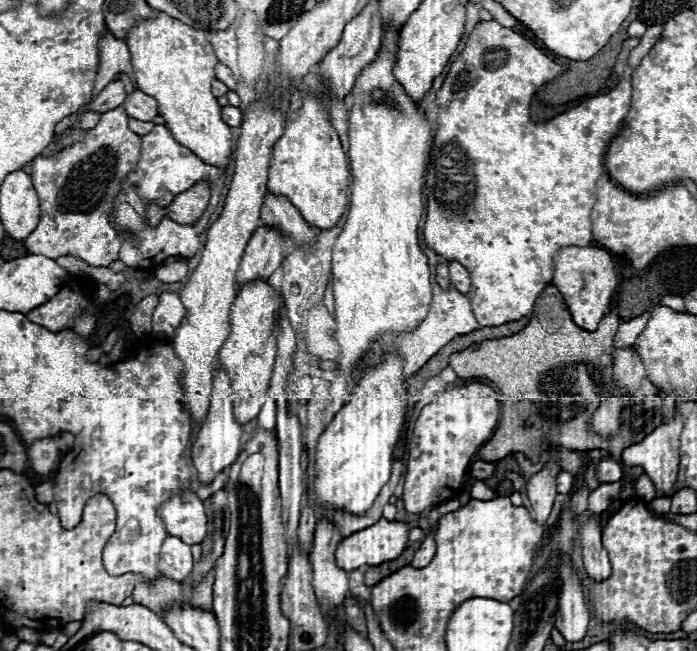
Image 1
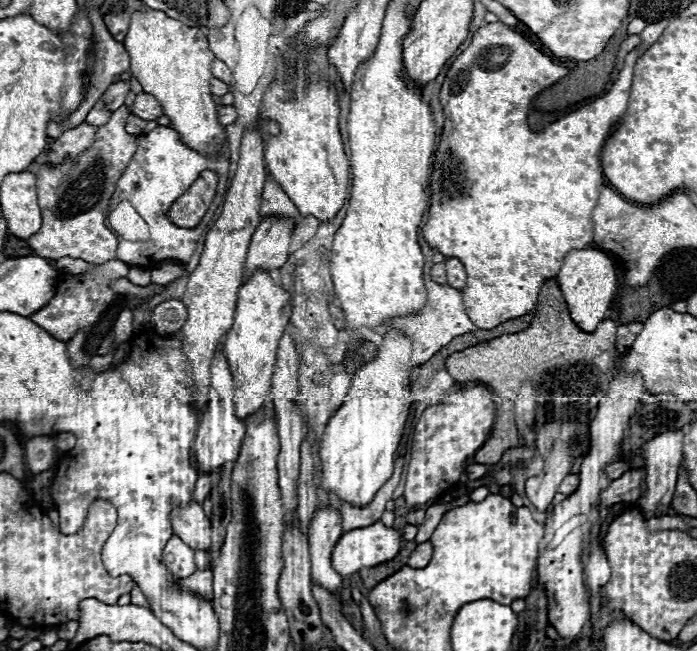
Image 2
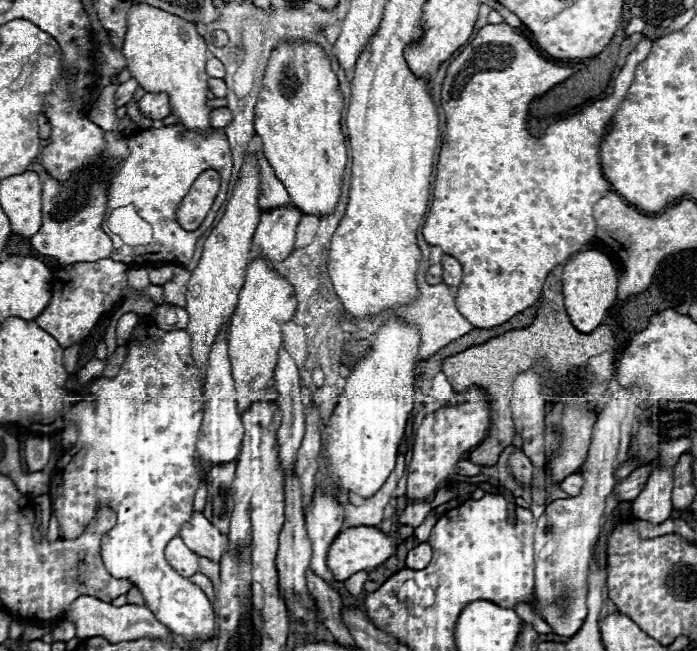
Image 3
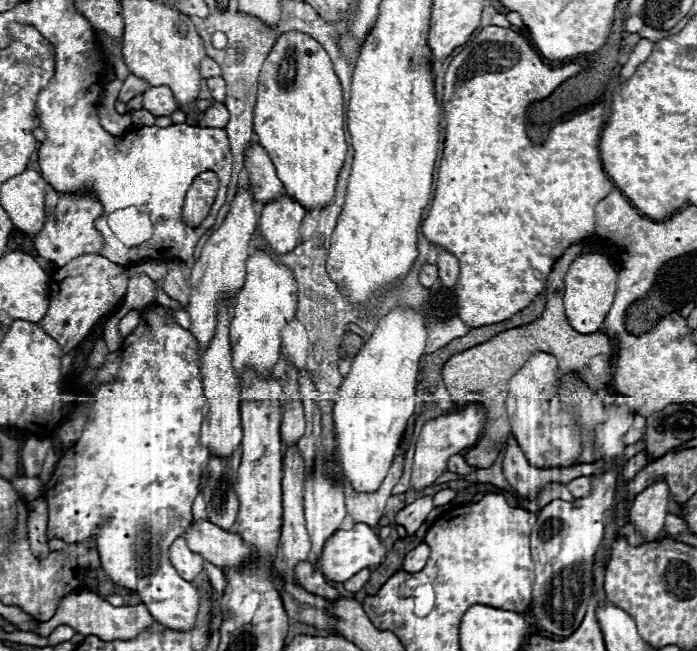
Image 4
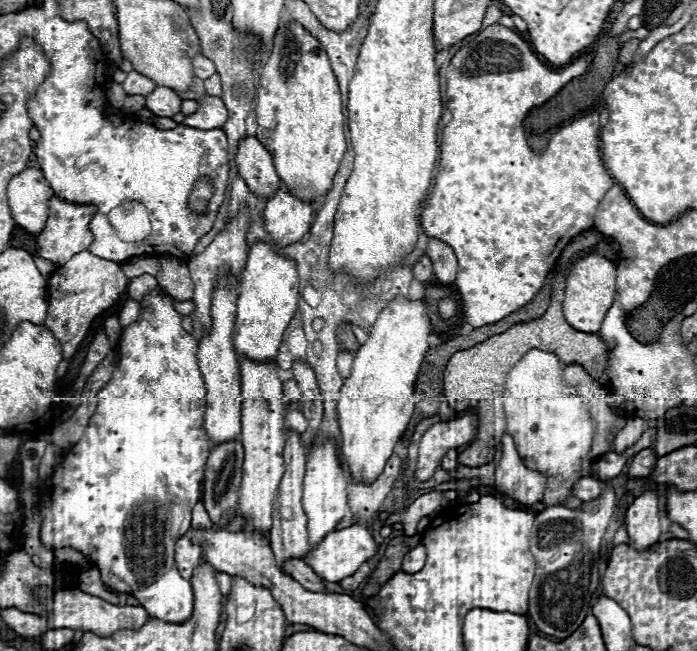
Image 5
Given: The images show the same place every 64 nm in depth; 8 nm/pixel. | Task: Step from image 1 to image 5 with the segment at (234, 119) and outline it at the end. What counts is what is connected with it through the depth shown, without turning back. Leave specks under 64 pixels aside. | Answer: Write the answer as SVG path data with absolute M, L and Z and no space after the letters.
M204 96L200 102L200 108L196 114L184 118L184 126L190 128L200 128L200 130L212 130L212 128L222 128L224 122L228 120L228 110L224 108L224 102L220 98Z

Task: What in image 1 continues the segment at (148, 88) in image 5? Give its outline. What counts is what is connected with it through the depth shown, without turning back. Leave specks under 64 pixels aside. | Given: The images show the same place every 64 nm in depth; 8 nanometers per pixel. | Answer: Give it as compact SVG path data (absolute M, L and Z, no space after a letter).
M110 82L90 104L88 104L88 110L92 112L108 112L108 110L114 110L118 108L126 98L126 92L124 92L124 84L122 82Z

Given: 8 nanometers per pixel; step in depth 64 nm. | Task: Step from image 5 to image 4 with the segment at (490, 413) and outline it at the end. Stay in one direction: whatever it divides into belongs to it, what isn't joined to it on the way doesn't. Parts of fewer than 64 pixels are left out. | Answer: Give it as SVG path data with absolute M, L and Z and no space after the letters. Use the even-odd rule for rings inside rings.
M582 242L578 246L572 246L554 264L554 270L550 272L548 282L546 282L546 294L548 294L546 308L544 308L544 312L542 312L542 316L538 320L534 320L528 326L506 330L506 332L490 338L484 344L478 344L478 346L472 346L468 350L464 350L464 352L458 352L444 364L442 376L444 376L444 384L446 384L448 392L450 392L452 402L456 406L464 406L464 396L472 394L478 402L484 404L486 414L488 414L488 426L484 428L484 434L480 436L480 442L472 450L468 450L468 454L464 456L464 460L470 466L476 466L476 468L492 466L494 460L498 458L500 450L506 446L508 436L510 436L510 420L508 420L508 412L506 412L506 406L504 406L504 400L506 400L506 394L508 394L508 382L510 382L512 374L518 368L522 368L534 352L552 354L558 360L560 378L574 372L574 374L578 374L582 378L582 382L590 390L594 390L598 394L602 390L606 390L606 386L610 382L610 364L608 364L608 360L612 356L612 340L602 330L592 332L592 334L580 334L580 332L572 330L572 326L568 324L568 318L564 314L564 306L562 306L564 274L568 270L570 262L582 254L584 244L586 242ZM598 354L606 354L608 358L606 358L606 362L596 364L596 376L594 376L594 370L590 368L592 362L588 362L588 360L598 356Z

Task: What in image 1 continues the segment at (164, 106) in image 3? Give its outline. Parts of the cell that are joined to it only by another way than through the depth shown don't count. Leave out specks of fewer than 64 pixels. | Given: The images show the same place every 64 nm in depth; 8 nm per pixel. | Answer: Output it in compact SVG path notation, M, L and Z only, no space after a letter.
M134 90L132 94L128 94L122 108L128 118L136 118L136 120L144 120L144 122L150 122L154 116L158 116L156 100L140 90Z

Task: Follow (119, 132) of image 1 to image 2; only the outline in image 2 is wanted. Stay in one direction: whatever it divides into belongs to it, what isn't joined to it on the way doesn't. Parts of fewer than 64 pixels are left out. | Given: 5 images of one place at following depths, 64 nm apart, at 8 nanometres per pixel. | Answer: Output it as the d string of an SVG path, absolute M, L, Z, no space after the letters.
M120 106L112 112L104 126L96 128L94 144L78 154L76 158L66 158L62 164L40 164L36 174L38 202L42 210L42 228L28 238L30 248L44 258L82 258L90 264L104 264L116 258L118 238L106 226L108 202L116 190L118 178L124 174L132 156L136 154L136 136L126 132L128 108Z

